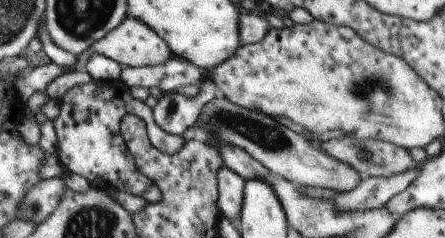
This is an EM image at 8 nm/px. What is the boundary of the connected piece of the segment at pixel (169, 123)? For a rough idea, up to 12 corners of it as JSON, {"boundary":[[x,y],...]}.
{"boundary":[[209,76],[196,98],[164,92],[153,120],[168,135],[196,125],[202,108],[223,96]]}

